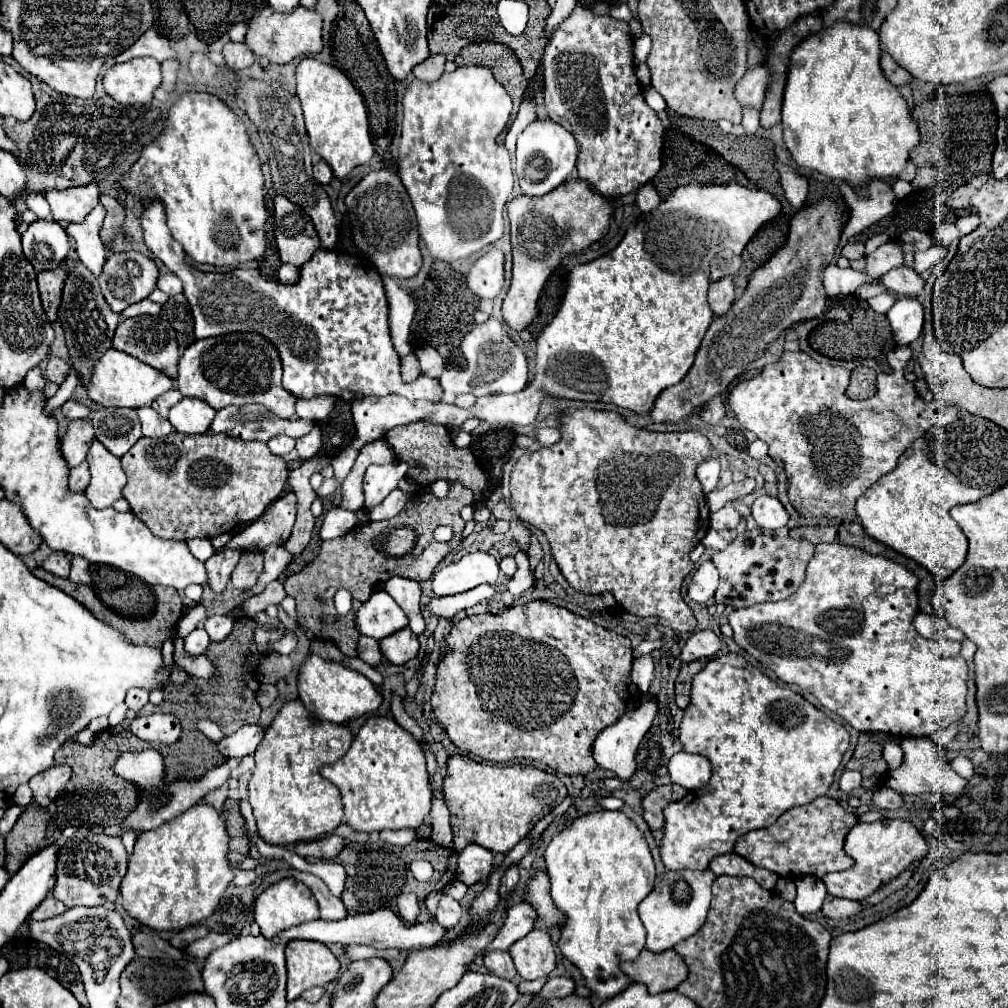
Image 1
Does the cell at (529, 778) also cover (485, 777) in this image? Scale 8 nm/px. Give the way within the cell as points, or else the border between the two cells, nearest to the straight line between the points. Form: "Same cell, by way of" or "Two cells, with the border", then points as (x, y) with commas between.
Same cell, by way of (506, 782)

